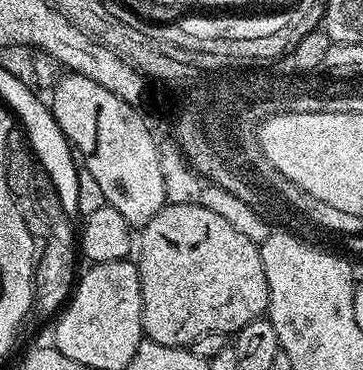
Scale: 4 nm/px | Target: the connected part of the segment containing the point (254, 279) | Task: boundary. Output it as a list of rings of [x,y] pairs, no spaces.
[[[170,202],[162,206],[158,214],[151,216],[151,220],[144,223],[140,230],[139,249],[136,251],[136,254],[138,253],[137,258],[135,254],[135,265],[139,272],[139,284],[141,285],[141,328],[144,337],[148,341],[155,344],[189,348],[192,347],[195,340],[199,340],[199,336],[207,336],[208,334],[236,335],[237,331],[243,329],[247,324],[251,324],[251,320],[262,317],[268,311],[269,289],[267,288],[267,276],[263,268],[263,260],[261,259],[258,243],[247,240],[247,236],[243,236],[243,232],[238,232],[233,225],[227,224],[227,220],[223,220],[223,216],[218,216],[217,213],[211,212],[211,208],[195,202],[191,204]]]

